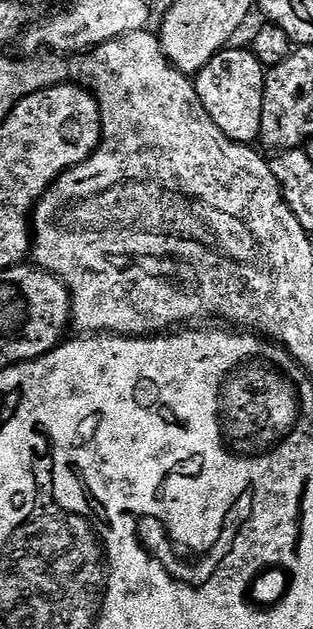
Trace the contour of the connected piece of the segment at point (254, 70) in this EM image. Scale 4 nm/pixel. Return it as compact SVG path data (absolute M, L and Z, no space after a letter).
M248 48L221 49L195 75L197 94L207 107L207 115L215 119L215 127L227 135L227 139L244 145L253 145L260 138L263 123L263 87L266 70Z

